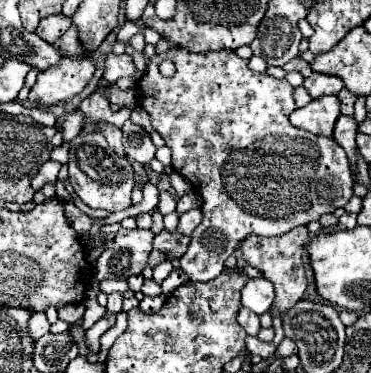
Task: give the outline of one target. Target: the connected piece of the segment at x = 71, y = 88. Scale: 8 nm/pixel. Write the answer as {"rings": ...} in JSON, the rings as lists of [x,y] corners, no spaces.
{"rings":[[[80,47],[74,57],[66,55],[62,49],[58,49],[58,53],[62,55],[62,63],[40,71],[34,87],[30,89],[28,101],[36,107],[50,107],[72,99],[88,85],[96,71],[92,51],[86,51],[84,47]]]}

